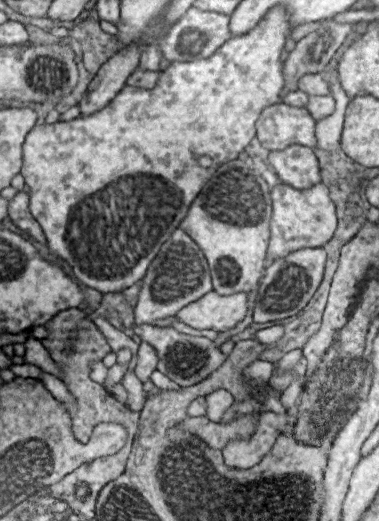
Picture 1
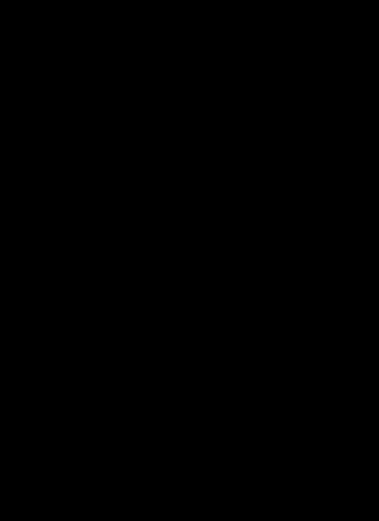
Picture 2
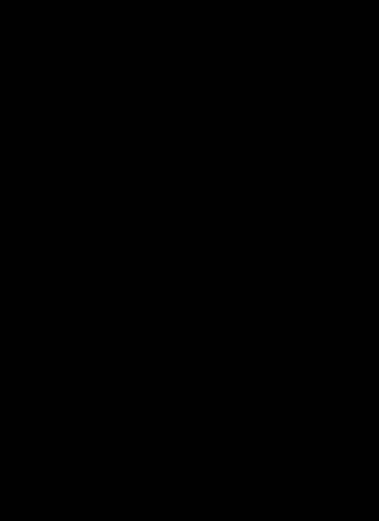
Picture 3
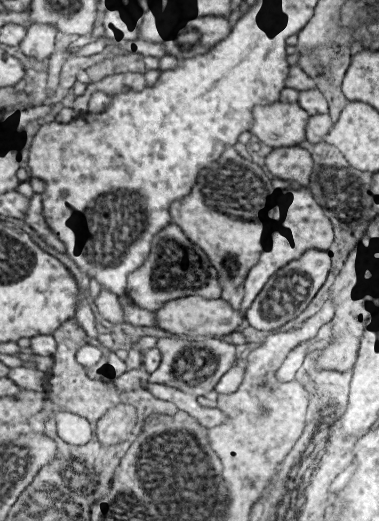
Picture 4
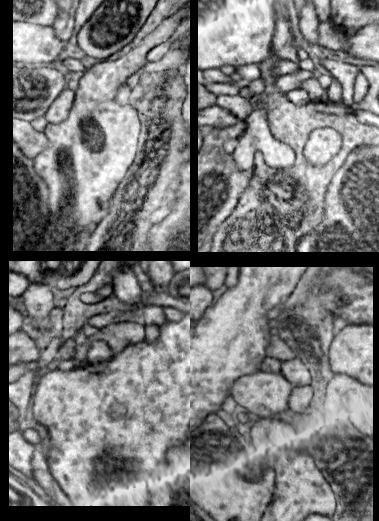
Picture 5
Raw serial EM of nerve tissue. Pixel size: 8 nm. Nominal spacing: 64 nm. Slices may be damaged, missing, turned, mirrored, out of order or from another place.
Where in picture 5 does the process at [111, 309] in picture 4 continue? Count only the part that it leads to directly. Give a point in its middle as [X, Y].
[308, 22]

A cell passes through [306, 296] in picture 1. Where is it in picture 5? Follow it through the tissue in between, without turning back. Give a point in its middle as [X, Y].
[118, 19]

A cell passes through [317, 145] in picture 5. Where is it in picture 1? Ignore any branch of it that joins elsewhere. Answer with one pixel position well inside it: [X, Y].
[30, 445]

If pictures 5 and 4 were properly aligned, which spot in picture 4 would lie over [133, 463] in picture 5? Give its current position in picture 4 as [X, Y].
[132, 213]

